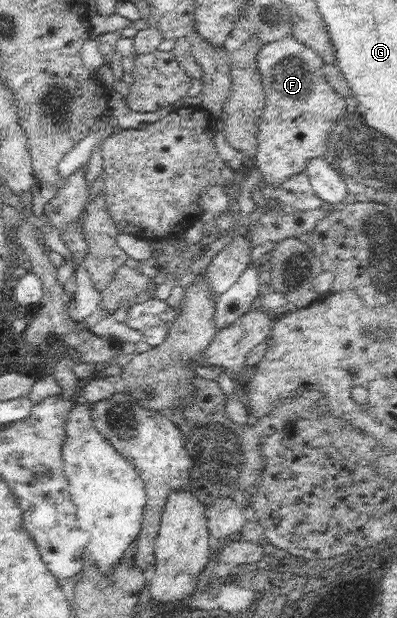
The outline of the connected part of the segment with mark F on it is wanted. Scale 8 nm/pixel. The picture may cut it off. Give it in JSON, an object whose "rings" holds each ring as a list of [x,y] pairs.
{"rings":[[[292,35],[288,37],[281,37],[280,40],[275,40],[274,42],[264,44],[262,49],[257,56],[257,66],[259,69],[259,74],[261,75],[261,82],[263,85],[263,90],[265,91],[265,108],[262,112],[262,117],[259,120],[259,132],[257,135],[257,167],[262,174],[263,182],[267,183],[267,185],[271,185],[271,183],[284,183],[286,179],[291,177],[294,179],[300,173],[305,171],[307,168],[307,163],[309,159],[313,157],[322,158],[323,155],[328,151],[328,146],[330,145],[330,136],[334,127],[338,126],[338,123],[341,122],[342,116],[347,112],[346,110],[346,100],[345,97],[342,97],[333,87],[328,83],[328,80],[325,78],[323,72],[323,60],[312,50],[310,47],[304,46],[299,40],[296,40]]]}

